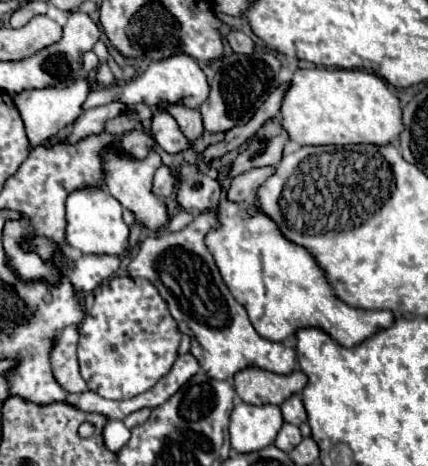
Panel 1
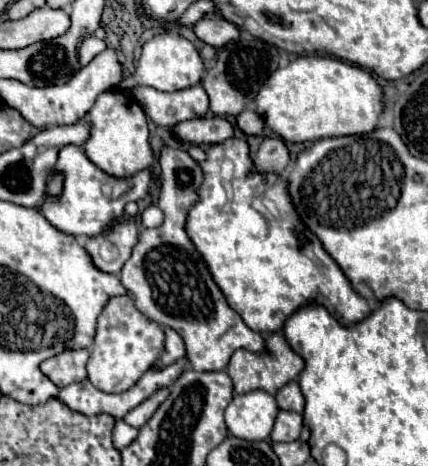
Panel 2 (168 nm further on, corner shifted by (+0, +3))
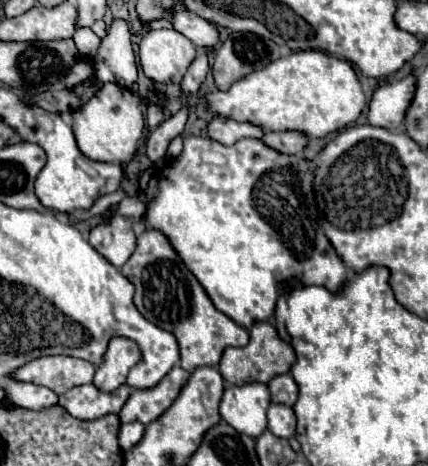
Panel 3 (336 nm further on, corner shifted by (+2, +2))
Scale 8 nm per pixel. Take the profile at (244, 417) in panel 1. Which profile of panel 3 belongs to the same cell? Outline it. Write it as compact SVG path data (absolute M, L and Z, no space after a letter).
M227 385L221 399L221 417L239 433L249 437L259 437L267 429L267 409L271 405L271 395L267 385Z

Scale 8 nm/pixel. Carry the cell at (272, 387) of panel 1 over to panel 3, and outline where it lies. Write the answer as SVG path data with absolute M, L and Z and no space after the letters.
M255 323L249 331L251 341L247 347L229 347L223 353L219 363L219 371L223 379L231 385L245 385L245 383L269 383L273 377L289 373L291 365L295 363L295 351L289 343L285 343L271 323Z

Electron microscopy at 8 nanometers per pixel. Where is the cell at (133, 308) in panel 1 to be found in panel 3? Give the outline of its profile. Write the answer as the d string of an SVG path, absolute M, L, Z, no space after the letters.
M113 337L107 345L103 355L103 363L97 365L93 385L103 391L111 393L127 381L127 373L133 365L141 361L141 349L133 339L127 337Z

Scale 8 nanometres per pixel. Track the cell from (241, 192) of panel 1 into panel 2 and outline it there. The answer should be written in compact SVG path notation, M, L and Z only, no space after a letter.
M263 138L255 156L255 170L283 174L287 166L289 166L289 150L285 142L281 138Z

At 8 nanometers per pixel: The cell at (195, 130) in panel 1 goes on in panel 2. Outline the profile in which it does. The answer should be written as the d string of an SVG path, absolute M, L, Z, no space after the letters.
M201 84L177 92L159 92L147 86L133 88L131 92L157 126L173 126L183 120L201 118L209 110L209 96Z

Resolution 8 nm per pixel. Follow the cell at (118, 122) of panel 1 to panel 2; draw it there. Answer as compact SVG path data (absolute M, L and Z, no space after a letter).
M107 90L103 92L95 106L89 112L91 122L91 136L85 142L87 158L99 166L103 172L111 176L131 176L139 170L145 170L153 162L153 152L149 146L149 130L147 130L147 116L143 108L139 108L133 96L127 96L127 90Z

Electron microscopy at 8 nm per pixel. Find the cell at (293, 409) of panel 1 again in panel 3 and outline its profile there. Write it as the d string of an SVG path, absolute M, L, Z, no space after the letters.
M289 373L273 377L273 381L269 381L267 387L271 391L273 403L281 403L281 405L289 405L289 407L295 405L299 389L297 389L297 383L293 381L293 377Z

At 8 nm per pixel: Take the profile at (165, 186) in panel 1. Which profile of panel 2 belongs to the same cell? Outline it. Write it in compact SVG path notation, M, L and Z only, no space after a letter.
M67 144L59 150L53 172L63 176L63 188L61 188L59 196L45 194L41 212L53 226L57 226L59 230L73 234L73 236L79 236L79 234L97 236L99 232L103 232L103 228L107 228L111 222L115 222L123 216L123 208L127 202L137 202L147 197L151 186L149 170L141 170L129 178L109 176L101 168L97 168L83 154L83 150L79 146L73 146L73 144Z

